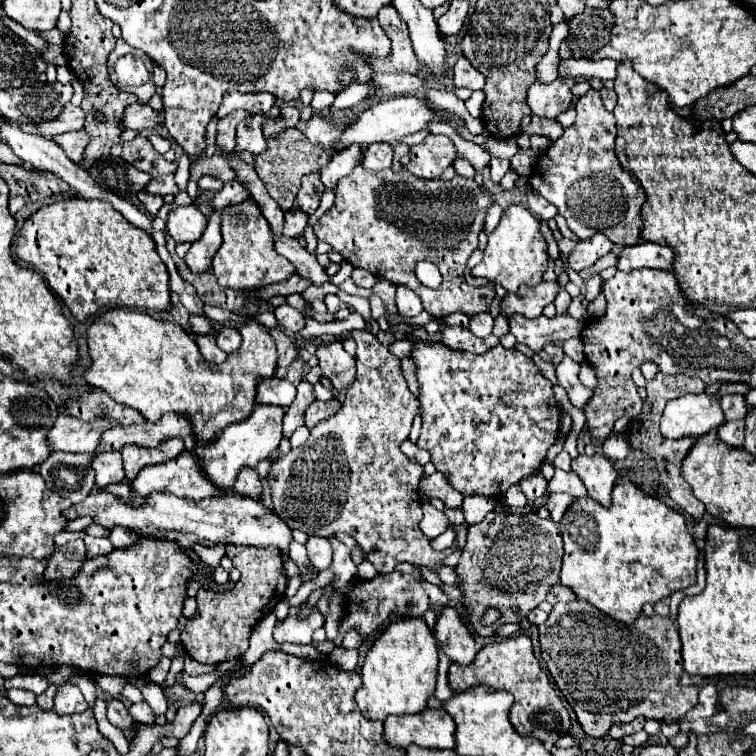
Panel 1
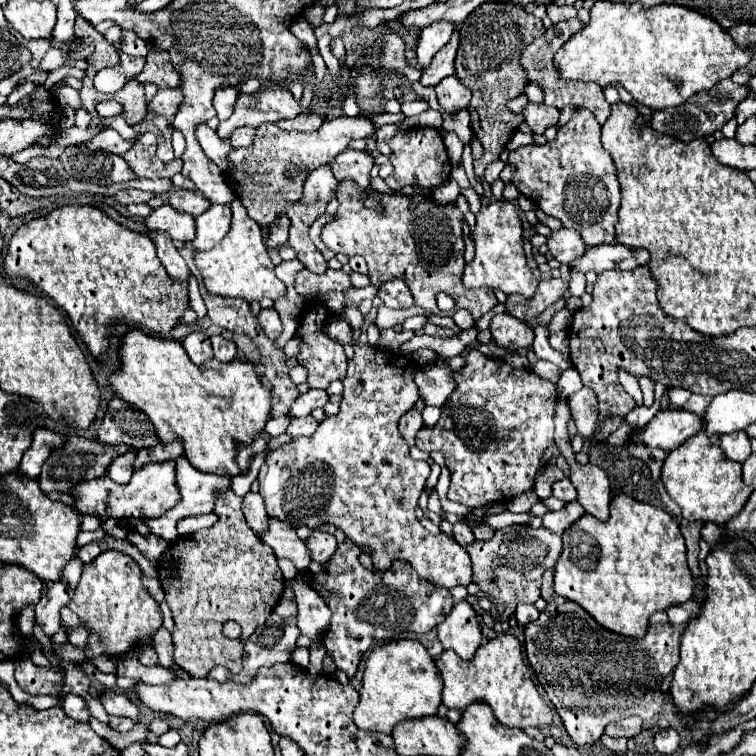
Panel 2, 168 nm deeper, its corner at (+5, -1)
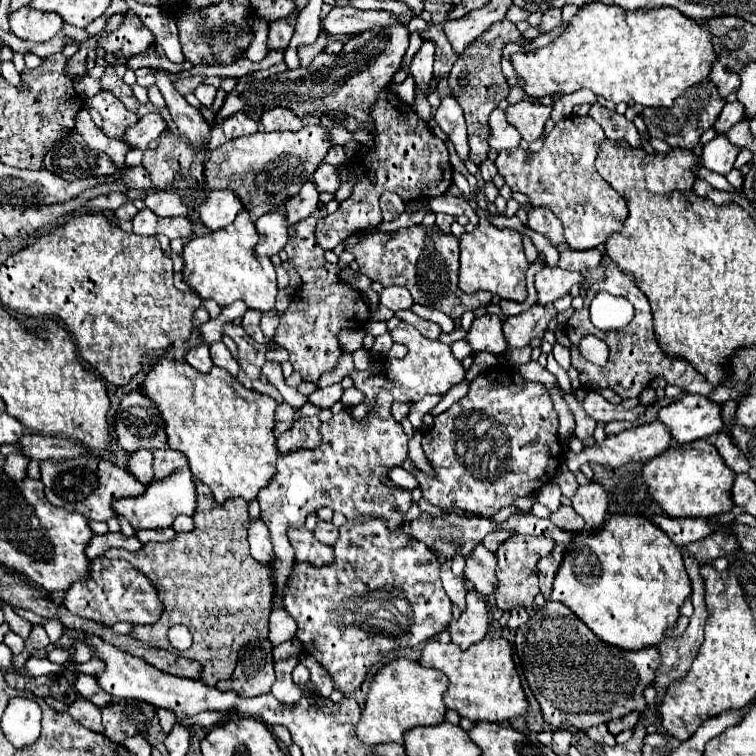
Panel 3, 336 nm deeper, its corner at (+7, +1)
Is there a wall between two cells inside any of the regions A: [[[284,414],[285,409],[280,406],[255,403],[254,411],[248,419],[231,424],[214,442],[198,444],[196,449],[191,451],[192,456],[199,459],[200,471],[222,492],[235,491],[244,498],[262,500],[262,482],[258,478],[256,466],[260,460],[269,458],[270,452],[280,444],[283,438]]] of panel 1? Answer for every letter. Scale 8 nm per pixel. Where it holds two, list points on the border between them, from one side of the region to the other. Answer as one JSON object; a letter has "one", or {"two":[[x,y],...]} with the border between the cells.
{"A":{"two":[[255,469],[244,467],[236,475],[233,486],[235,490]]}}

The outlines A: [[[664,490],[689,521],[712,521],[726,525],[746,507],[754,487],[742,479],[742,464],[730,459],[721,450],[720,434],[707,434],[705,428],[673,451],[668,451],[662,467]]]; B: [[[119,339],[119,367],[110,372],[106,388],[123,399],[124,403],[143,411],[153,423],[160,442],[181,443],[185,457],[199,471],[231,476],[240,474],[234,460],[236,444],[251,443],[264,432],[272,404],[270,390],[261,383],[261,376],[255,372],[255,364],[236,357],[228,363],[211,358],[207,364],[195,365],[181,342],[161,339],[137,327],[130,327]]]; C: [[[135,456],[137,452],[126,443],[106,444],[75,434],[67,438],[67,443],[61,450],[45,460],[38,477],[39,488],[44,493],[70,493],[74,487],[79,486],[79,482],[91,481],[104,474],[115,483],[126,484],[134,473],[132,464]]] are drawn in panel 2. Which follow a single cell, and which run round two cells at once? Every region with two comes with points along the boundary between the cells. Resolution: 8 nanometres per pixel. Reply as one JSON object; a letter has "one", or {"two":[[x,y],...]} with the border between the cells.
{"A":"one","B":"one","C":{"two":[[132,449],[116,455],[107,464],[104,473]]}}

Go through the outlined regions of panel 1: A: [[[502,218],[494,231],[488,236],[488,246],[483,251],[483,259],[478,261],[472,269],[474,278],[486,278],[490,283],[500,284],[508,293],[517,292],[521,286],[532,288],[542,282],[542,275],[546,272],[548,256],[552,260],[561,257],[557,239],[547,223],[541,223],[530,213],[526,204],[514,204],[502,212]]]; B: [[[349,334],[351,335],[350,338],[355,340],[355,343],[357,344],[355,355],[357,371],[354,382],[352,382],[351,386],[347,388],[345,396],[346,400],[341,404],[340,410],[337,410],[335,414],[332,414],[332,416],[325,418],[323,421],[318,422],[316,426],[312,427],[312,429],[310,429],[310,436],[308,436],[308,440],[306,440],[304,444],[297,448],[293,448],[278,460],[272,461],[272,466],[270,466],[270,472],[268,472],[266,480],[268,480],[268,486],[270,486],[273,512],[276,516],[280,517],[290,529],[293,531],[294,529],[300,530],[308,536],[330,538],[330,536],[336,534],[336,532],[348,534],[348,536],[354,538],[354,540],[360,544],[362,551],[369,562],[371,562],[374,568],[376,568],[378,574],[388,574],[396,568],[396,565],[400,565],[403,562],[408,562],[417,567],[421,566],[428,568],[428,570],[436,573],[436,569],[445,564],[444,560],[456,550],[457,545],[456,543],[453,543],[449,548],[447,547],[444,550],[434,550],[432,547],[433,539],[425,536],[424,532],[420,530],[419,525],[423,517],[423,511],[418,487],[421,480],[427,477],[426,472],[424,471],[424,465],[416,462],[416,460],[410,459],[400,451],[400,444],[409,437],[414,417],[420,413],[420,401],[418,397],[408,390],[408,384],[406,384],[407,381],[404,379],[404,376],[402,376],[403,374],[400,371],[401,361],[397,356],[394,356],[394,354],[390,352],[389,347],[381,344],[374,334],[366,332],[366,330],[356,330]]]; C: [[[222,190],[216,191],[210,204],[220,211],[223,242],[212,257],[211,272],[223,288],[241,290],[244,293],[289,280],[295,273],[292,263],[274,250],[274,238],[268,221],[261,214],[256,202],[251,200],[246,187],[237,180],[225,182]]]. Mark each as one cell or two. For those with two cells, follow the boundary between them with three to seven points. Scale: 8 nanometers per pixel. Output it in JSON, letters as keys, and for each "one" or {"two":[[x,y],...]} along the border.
{"A":{"two":[[541,223],[540,231],[547,244],[546,252],[549,255]]},"B":"one","C":{"two":[[250,198],[247,197],[238,203],[228,205],[221,211]]}}

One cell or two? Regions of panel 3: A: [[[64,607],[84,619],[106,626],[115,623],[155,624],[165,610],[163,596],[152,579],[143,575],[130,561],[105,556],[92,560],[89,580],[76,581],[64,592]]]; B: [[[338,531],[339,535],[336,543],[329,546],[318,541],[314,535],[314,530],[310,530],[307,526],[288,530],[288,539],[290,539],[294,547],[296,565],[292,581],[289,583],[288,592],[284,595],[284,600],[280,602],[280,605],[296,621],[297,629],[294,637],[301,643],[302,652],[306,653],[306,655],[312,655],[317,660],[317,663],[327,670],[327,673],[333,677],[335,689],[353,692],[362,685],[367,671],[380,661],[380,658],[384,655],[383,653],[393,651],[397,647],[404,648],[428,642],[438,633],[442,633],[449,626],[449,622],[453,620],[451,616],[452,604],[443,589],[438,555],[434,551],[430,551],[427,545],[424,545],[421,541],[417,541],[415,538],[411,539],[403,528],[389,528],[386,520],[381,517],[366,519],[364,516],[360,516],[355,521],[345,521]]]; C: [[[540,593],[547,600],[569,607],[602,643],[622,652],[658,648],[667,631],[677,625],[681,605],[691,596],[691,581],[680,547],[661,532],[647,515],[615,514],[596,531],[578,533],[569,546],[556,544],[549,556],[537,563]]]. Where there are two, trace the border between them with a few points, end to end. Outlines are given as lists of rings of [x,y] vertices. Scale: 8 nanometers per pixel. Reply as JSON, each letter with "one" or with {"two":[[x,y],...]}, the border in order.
{"A":"one","B":{"two":[[332,546],[335,559],[330,564],[320,567],[306,561],[296,562]]},"C":{"two":[[566,546],[563,560],[552,582],[551,599]]}}

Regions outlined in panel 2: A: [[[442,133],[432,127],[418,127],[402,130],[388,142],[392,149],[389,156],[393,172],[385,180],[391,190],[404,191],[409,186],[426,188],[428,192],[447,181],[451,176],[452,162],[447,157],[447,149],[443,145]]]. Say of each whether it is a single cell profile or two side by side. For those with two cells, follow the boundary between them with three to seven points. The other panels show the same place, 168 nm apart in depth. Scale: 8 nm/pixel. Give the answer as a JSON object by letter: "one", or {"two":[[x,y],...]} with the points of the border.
{"A":"one"}

